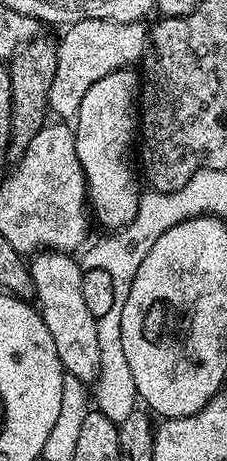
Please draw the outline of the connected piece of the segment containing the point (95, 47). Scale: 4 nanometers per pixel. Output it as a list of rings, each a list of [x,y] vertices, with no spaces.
[[[85,19],[76,25],[68,25],[62,30],[63,38],[58,38],[57,44],[57,71],[53,75],[53,87],[49,87],[49,99],[47,108],[59,119],[73,119],[78,115],[83,106],[85,95],[97,79],[105,79],[118,69],[126,69],[134,66],[142,58],[148,45],[149,29],[143,21],[130,21],[129,23],[117,23],[116,21],[102,21],[101,19]]]

